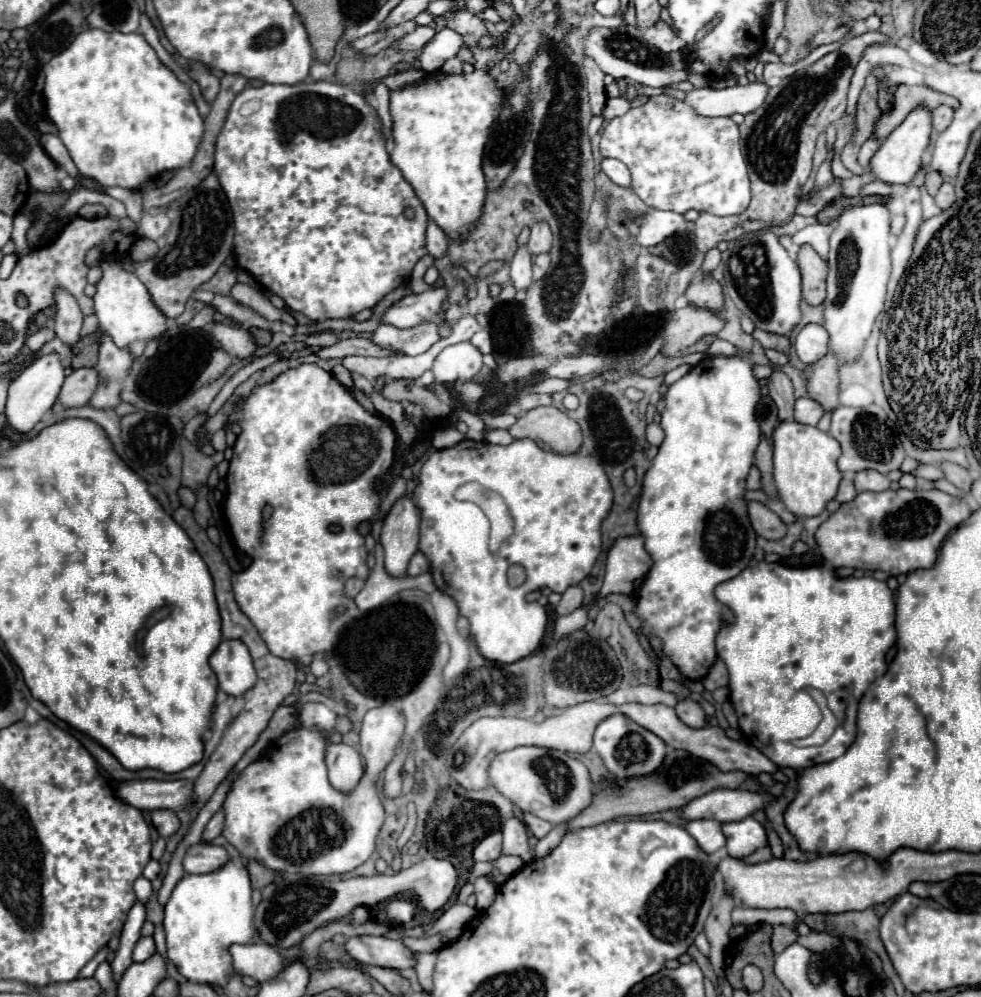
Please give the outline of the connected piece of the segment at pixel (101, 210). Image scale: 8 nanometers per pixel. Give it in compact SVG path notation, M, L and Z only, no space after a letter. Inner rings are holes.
M83 205L79 209L79 215L81 217L89 217L89 219L93 219L93 217L105 217L107 209L103 205Z

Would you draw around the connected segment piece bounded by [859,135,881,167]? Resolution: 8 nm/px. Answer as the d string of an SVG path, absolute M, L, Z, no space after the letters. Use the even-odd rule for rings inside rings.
M871 135L871 137L861 145L861 151L859 151L859 163L861 163L863 167L869 165L869 157L873 157L873 153L879 149L879 145L881 145L881 139L877 139L875 135Z

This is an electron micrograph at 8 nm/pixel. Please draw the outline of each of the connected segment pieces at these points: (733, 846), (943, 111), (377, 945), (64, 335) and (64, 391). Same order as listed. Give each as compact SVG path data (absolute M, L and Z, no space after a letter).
M745 817L743 821L725 823L723 833L727 837L729 855L743 859L761 847L767 847L767 831L755 817Z
M939 105L939 107L935 107L931 111L931 115L933 115L933 127L935 127L935 131L943 131L943 129L949 127L949 121L953 119L953 109L947 107L947 105Z
M351 937L345 943L347 953L359 963L387 967L387 969L409 969L415 967L415 953L403 943L385 937Z
M57 291L55 293L55 301L57 301L55 333L57 333L57 337L63 343L73 347L81 339L83 313L81 313L77 301L69 293L65 293L65 291Z
M75 369L71 375L65 377L65 383L61 387L61 393L57 397L57 405L63 409L69 407L81 407L87 405L89 397L93 395L93 389L97 389L99 377L95 369Z

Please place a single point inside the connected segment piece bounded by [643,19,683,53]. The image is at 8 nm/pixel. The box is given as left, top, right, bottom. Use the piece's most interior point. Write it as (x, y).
(660, 35)

